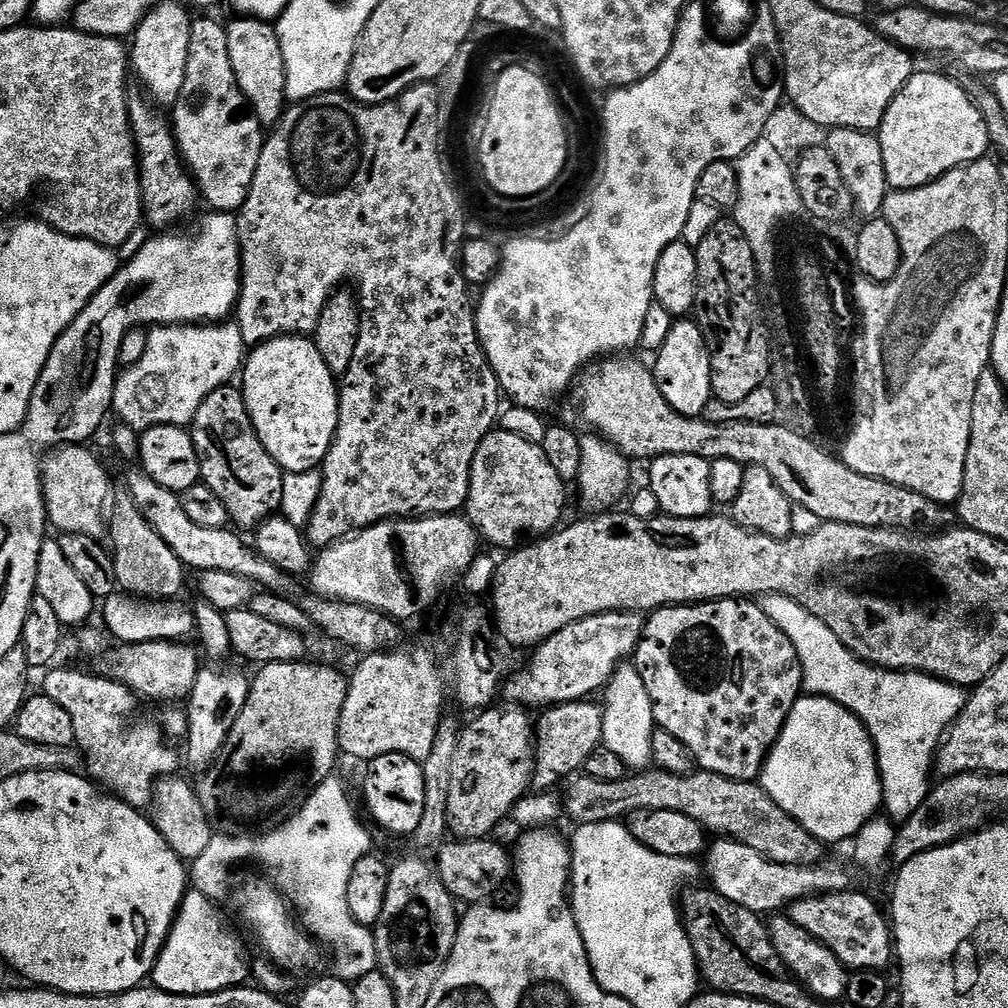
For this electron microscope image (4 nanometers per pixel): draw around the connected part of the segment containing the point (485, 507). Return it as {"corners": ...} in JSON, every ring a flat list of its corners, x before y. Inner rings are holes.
{"corners":[[493,430,474,454,466,516,483,539,485,536,490,543,508,550,519,536,527,532,548,534,561,523,564,488,566,481,558,478,558,470,546,462,541,445,526,442,526,438,518,438,518,434]]}

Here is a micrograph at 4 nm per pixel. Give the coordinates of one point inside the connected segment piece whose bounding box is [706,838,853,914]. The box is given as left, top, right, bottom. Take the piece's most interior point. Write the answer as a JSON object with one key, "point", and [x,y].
{"point":[747,878]}

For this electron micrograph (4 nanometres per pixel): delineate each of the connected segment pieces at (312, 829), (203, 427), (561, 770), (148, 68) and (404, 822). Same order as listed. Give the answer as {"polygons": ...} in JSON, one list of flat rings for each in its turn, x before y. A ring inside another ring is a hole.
{"polygons":[[[336,774,330,775,321,784,315,785,310,798,301,806,300,811,295,812,278,828,247,836,213,835,210,846,206,846,204,853,198,854,198,858,191,861,190,884,195,891,220,902,228,892,228,875,235,864,240,864,243,860,253,860,254,863,261,864,268,871,265,872,267,879,284,893,291,907,298,913,298,920,304,931,325,949,332,948,332,956,336,959,335,975,341,980,355,982,358,978,377,971,376,938,369,925,360,924,350,914,350,906,346,903,346,886,350,886,350,874,354,874,354,866,362,857,369,855,373,848,372,838,364,829,363,822,356,817,352,800,338,777]],[[225,386,214,390,205,398,202,406,198,406,198,414,192,420,190,431,194,450,198,454,202,484,221,500,222,506,228,512,229,521,233,525,241,524,244,528,254,527,253,529,255,529,257,526,263,525,265,520,275,517,279,513,282,502,282,482,286,473,280,467,280,463,268,453,266,446,262,446,252,425,243,391,239,387,232,387]],[[587,699,571,700,568,704,549,707,538,720,538,731,534,736,536,766,532,773,532,784,540,790,552,790,556,783,575,777,585,767,590,754,601,747,603,738,603,714,601,705,588,704]],[[157,3,148,17,136,27,130,40,131,71,135,79,137,76,144,83,145,90,149,92,147,95,157,105,175,105,176,99,180,97,182,82,186,82,186,58,190,50,193,17,189,9,183,3,180,4]],[[382,754,367,761,366,768,364,804,373,822,396,836,411,837,418,830,418,822,422,822,422,810,426,810,423,763,406,754]]]}

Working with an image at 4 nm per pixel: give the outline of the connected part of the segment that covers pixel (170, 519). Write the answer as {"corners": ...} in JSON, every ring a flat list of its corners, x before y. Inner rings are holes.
{"corners":[[136,468,132,471,134,472,126,478,128,498,134,502,143,517,154,526,155,532,170,546,184,567,190,570,194,568,196,572,223,570,245,577,267,591,286,592,290,586,291,577,272,561,257,553,253,547,249,545,247,547,239,536,232,532,233,529,227,527,210,529,198,526,184,513,177,493,158,486,141,469]]}

